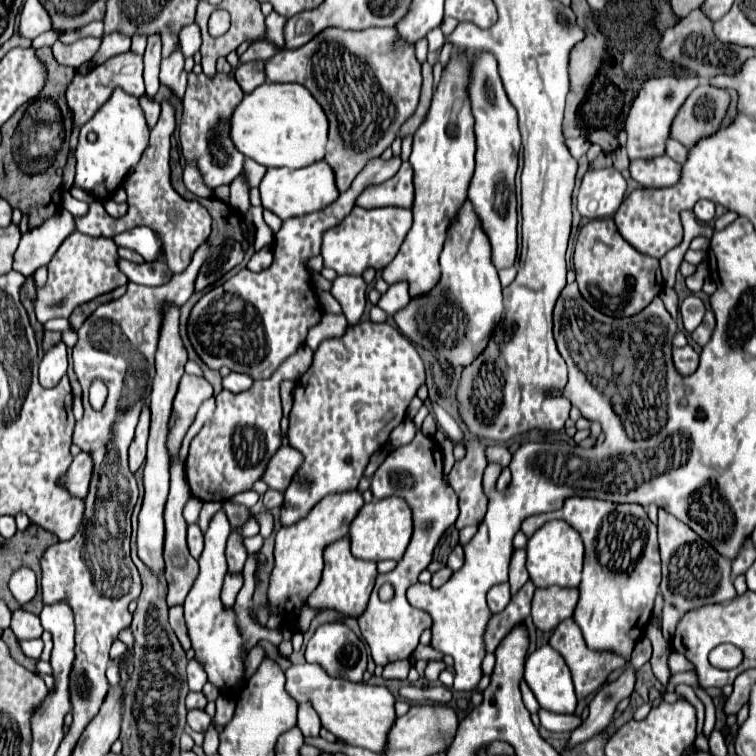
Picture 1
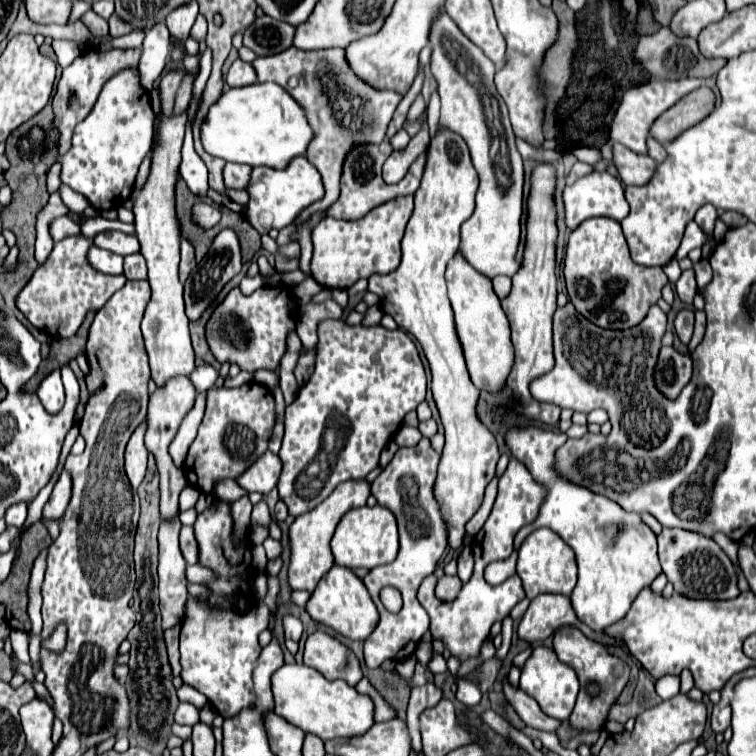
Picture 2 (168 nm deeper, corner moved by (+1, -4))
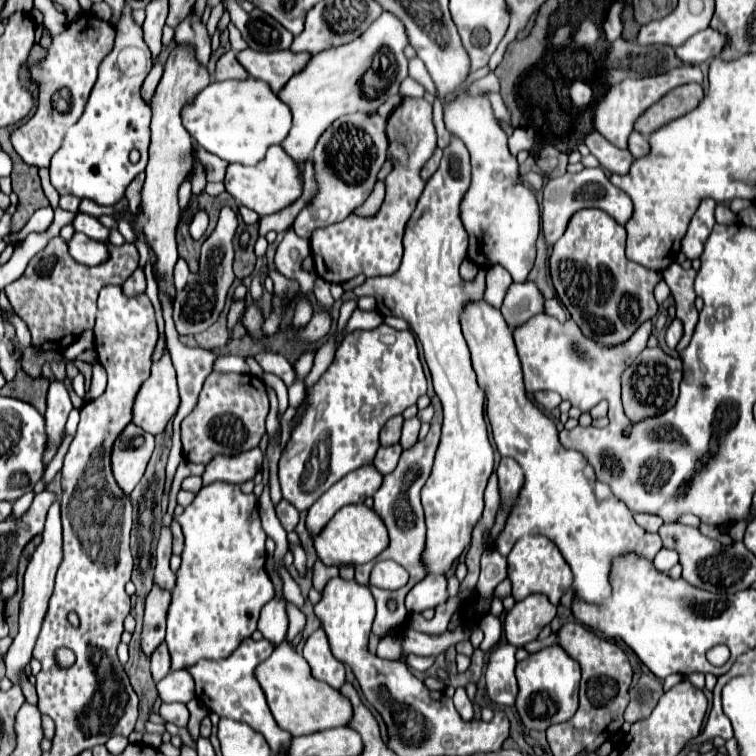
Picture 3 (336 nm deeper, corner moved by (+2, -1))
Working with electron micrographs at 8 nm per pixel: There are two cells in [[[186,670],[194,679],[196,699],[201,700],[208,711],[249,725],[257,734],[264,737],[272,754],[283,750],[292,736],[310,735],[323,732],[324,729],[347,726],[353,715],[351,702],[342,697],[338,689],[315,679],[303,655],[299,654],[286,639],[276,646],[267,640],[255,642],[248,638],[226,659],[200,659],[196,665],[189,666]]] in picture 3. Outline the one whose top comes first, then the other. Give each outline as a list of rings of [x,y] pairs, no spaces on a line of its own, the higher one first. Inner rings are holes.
[[[248,638],[242,641],[242,645],[226,659],[200,659],[196,665],[186,668],[195,682],[196,699],[201,700],[208,711],[211,710],[220,717],[226,717],[249,725],[257,734],[264,737],[272,754],[283,750],[291,741],[292,735],[286,733],[274,721],[274,715],[270,713],[265,695],[262,693],[254,672],[257,665],[268,659],[275,648],[276,645],[270,641],[255,642],[253,639]]]
[[[286,639],[276,646],[268,659],[257,665],[254,675],[265,695],[270,713],[274,715],[274,721],[294,737],[347,726],[351,720],[351,702],[342,697],[338,689],[315,679],[303,655]]]

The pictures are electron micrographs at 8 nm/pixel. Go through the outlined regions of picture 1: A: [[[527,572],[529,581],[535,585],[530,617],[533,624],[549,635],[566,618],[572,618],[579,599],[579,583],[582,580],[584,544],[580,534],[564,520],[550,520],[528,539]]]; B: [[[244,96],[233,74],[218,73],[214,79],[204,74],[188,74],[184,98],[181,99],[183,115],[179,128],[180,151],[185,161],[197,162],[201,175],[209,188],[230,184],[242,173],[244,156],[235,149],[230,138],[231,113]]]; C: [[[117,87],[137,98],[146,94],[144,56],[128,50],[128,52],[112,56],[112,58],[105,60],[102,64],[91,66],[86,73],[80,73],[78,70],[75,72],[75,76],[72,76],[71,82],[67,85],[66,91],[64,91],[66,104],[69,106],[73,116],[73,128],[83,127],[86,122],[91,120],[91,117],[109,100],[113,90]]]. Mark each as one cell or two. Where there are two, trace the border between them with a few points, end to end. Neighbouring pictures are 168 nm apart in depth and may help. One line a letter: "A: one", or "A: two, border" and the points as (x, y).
A: two, border (577, 588), (550, 585), (536, 589)
B: one
C: one

